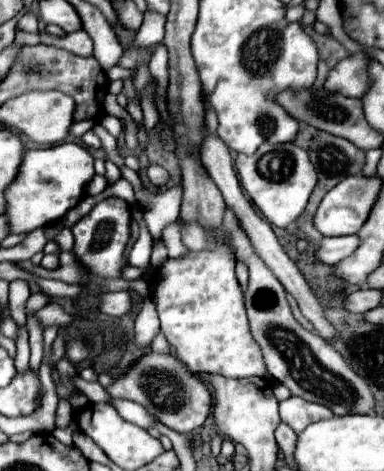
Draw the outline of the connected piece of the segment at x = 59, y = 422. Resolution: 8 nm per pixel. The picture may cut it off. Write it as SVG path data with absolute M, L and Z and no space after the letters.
M59 400L56 412L56 427L65 428L73 419L73 408L67 400Z

